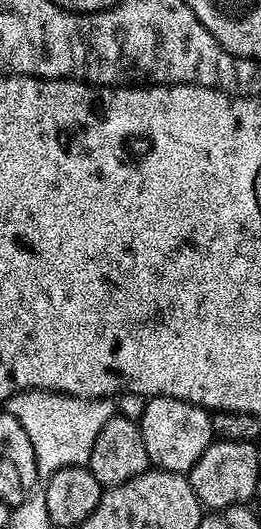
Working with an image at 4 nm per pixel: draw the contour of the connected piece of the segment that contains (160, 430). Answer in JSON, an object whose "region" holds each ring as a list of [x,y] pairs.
{"region":[[[157,395],[147,399],[145,413],[137,422],[152,464],[160,471],[190,472],[213,441],[211,415],[198,403]]]}

